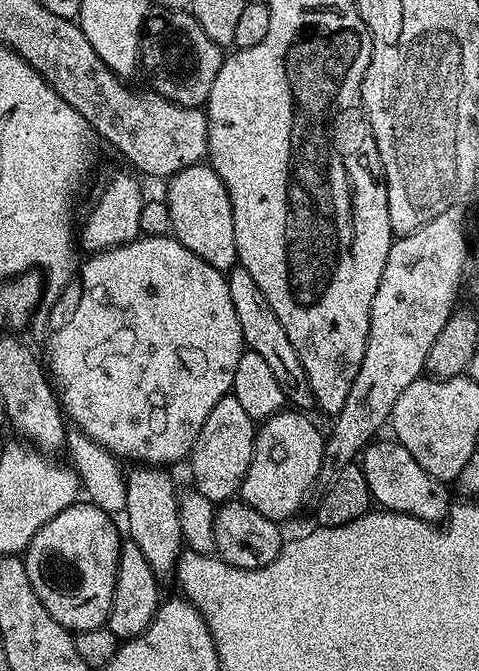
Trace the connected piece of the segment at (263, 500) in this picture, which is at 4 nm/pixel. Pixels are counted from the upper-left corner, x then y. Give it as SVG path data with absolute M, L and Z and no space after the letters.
M281 410L269 416L257 427L254 450L250 458L250 470L242 482L238 493L243 503L250 505L258 514L262 514L267 520L285 522L304 504L308 491L316 484L316 479L321 479L320 467L324 461L324 437L323 431L316 429L314 421L300 410Z

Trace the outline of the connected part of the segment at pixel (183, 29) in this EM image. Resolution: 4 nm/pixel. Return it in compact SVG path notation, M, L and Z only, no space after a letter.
M165 11L156 15L145 23L140 37L140 68L152 83L151 91L178 106L207 105L210 86L214 86L225 57L221 45L215 44L206 30L198 26L191 11Z

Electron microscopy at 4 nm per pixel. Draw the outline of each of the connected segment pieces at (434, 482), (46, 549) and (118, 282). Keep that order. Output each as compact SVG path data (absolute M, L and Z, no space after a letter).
M377 438L363 449L362 467L371 499L385 512L405 512L414 518L422 518L428 524L443 521L450 507L449 485L434 478L414 462L410 450L397 444L395 439Z
M90 502L71 504L40 527L22 553L34 594L51 616L73 634L108 623L122 543L121 529L119 532L112 520L109 513Z
M141 234L136 239L108 248L105 252L93 252L87 259L85 264L83 261L79 265L71 282L64 287L64 291L50 308L52 333L48 336L46 371L56 395L60 398L60 405L73 425L78 426L95 444L102 446L121 461L136 460L132 462L139 462L144 466L172 466L168 464L176 464L179 460L187 461L192 455L194 442L198 442L198 434L202 434L206 418L210 418L210 410L218 406L223 396L231 393L238 358L246 350L242 326L238 326L238 314L234 311L234 301L230 298L227 275L198 258L198 254L186 250L186 246L179 244L171 234Z

